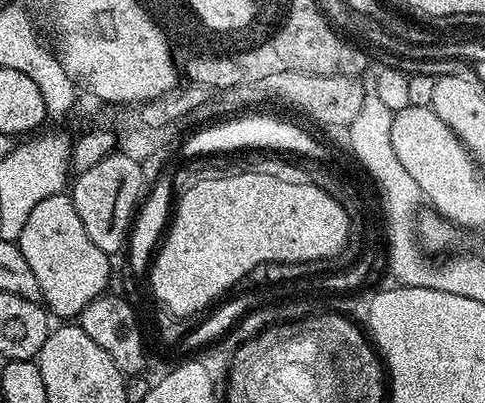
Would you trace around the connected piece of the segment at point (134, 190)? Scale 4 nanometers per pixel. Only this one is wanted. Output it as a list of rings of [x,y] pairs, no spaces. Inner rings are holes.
[[[113,152],[94,168],[77,175],[72,182],[76,216],[80,216],[80,224],[84,224],[84,232],[88,232],[88,237],[92,239],[92,244],[96,244],[96,248],[111,256],[117,255],[117,250],[121,251],[127,245],[131,225],[143,193],[141,166],[143,163],[137,157],[129,158],[128,155],[120,153]]]

